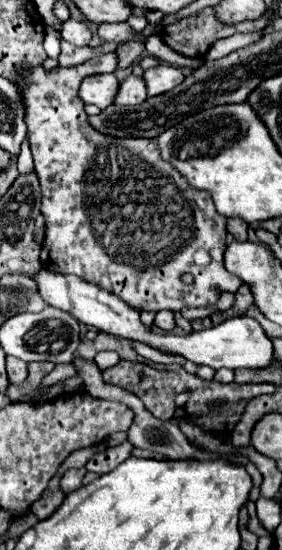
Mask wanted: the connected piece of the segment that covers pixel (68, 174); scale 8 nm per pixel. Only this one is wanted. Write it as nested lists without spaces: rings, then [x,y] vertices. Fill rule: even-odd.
[[[109,52],[109,54],[101,54],[95,56],[79,66],[71,66],[71,68],[59,68],[59,70],[43,70],[41,66],[33,68],[27,76],[27,82],[23,82],[23,100],[27,104],[27,136],[31,142],[31,152],[33,152],[33,160],[35,160],[35,172],[39,176],[39,184],[43,188],[43,204],[41,204],[41,214],[45,218],[45,240],[41,246],[41,266],[49,272],[61,272],[61,274],[75,274],[107,292],[113,292],[115,296],[119,296],[125,304],[129,304],[131,308],[143,312],[159,312],[161,308],[171,310],[171,312],[181,312],[185,306],[193,308],[193,306],[213,306],[219,300],[221,292],[237,292],[241,286],[241,278],[229,274],[223,268],[223,252],[225,252],[225,236],[227,236],[227,218],[217,214],[215,210],[211,212],[209,208],[199,208],[197,204],[197,190],[193,190],[181,176],[179,172],[175,172],[171,168],[171,164],[167,164],[165,160],[161,160],[159,156],[159,148],[153,140],[137,140],[137,138],[111,138],[111,136],[103,136],[101,132],[95,132],[89,124],[87,124],[87,114],[83,110],[83,102],[77,96],[79,84],[83,80],[83,76],[89,74],[103,74],[103,72],[115,72],[117,68],[117,54]],[[183,274],[193,274],[195,282],[193,284],[185,284],[181,280]]]

